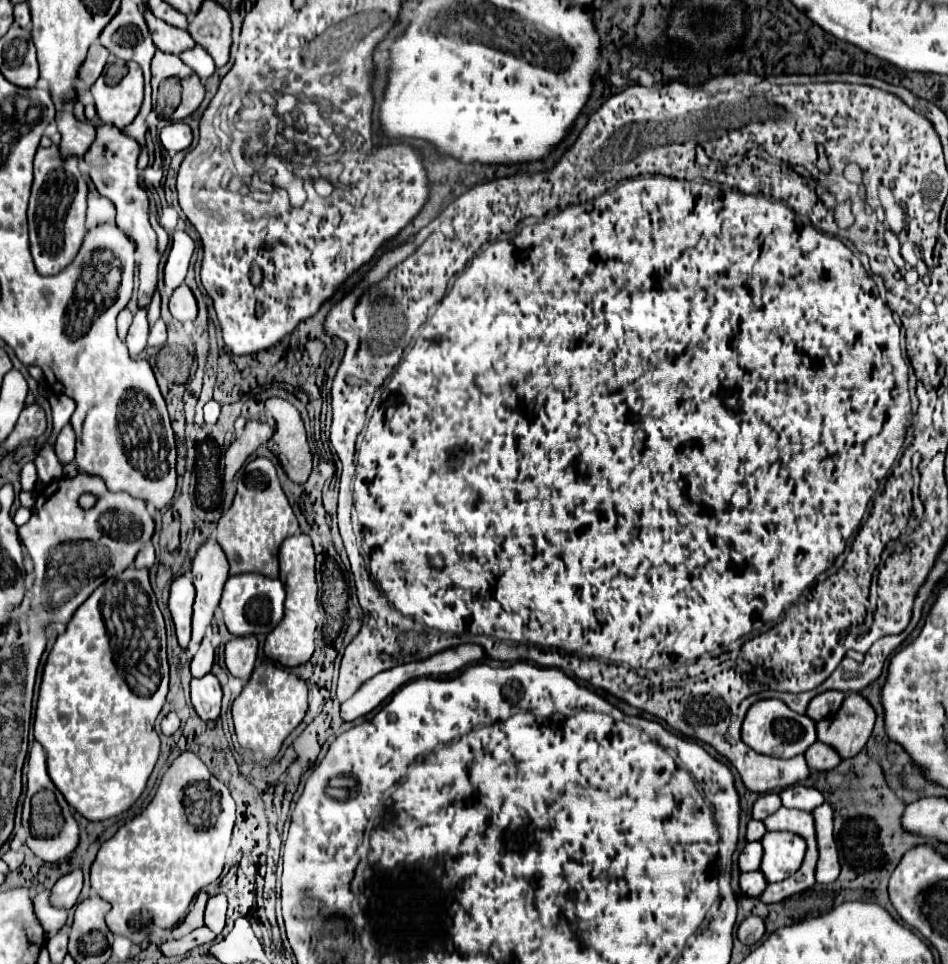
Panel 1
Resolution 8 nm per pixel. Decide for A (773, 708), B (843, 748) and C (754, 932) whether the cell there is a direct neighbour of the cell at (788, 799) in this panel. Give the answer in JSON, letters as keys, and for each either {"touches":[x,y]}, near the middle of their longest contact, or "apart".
{"A":"apart","B":"apart","C":"apart"}

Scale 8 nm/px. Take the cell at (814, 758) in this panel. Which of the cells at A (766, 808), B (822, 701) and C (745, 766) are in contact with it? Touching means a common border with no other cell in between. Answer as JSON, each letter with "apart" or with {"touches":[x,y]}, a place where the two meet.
{"A":"apart","B":"apart","C":{"touches":[808,763]}}

